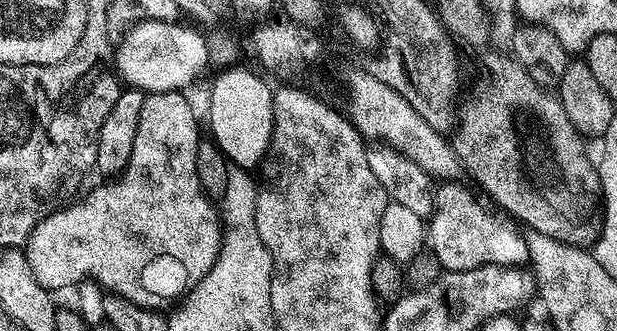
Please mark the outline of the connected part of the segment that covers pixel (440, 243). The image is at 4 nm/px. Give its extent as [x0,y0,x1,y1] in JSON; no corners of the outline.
[429,185,527,271]

